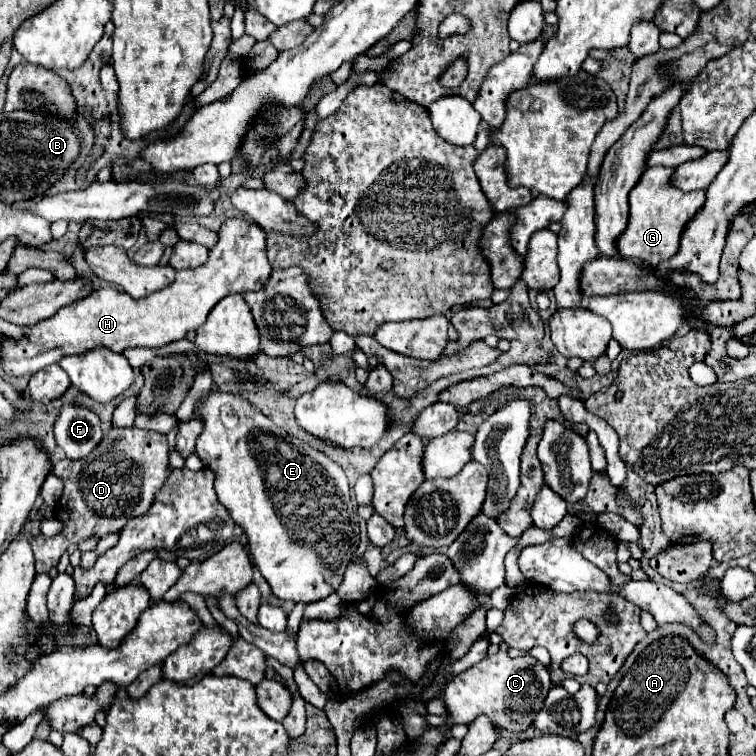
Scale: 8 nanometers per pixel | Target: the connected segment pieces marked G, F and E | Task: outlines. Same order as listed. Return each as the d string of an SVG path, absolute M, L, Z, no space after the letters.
M652 166L646 168L638 184L630 192L630 214L628 224L624 232L616 240L616 250L622 258L634 258L640 260L650 270L656 270L656 266L664 260L670 260L678 248L680 248L680 236L684 232L684 226L692 220L692 216L704 206L706 192L694 190L694 192L682 192L680 188L670 184L674 168L664 166Z
M64 404L54 424L54 436L70 460L84 458L102 440L100 418L86 406Z
M210 392L196 400L194 412L204 424L196 438L196 454L216 474L214 488L218 500L226 506L232 520L244 528L252 560L270 584L272 594L292 604L310 604L334 594L360 544L358 506L350 496L342 466L318 448L290 436L240 394Z

